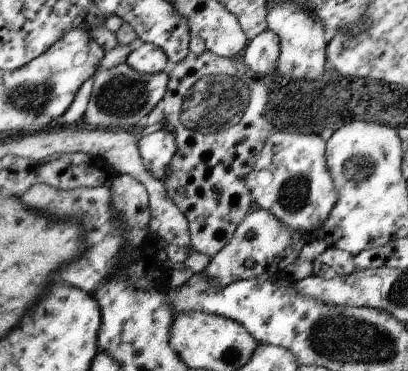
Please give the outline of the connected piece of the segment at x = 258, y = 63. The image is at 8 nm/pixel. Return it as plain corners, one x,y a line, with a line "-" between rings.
267,29
259,37
253,37
251,41
247,41
247,47
241,51
239,59
245,63
247,69
253,69
261,79
269,81
273,77
273,73
275,73
275,61
277,61
277,57
279,57
279,35
275,31

